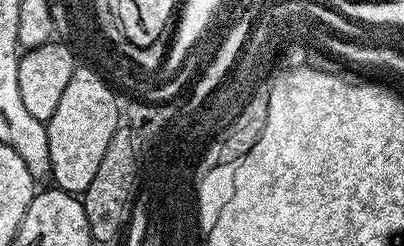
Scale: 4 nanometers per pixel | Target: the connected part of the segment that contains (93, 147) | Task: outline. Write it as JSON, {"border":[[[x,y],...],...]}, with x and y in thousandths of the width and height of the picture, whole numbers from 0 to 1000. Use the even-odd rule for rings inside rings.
{"border":[[[223,268],[188,272],[141,439],[111,492],[121,561],[124,728],[153,780],[200,789],[215,768],[240,707],[240,675],[250,675],[250,642],[260,642],[260,606],[280,545],[300,516],[300,423],[292,402],[285,411],[285,374],[275,358],[282,354]]]}

